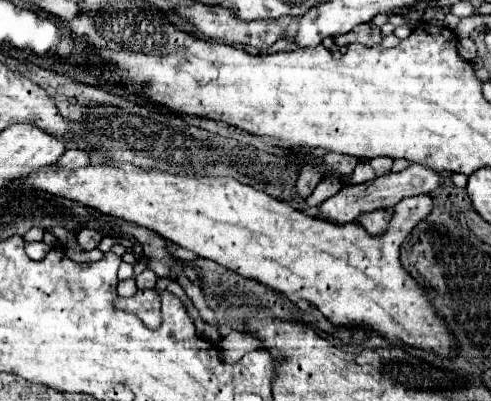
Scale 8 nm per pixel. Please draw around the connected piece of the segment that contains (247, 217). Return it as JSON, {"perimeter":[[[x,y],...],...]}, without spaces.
{"perimeter":[[[97,164],[79,170],[53,170],[51,166],[21,180],[23,184],[35,184],[55,196],[63,196],[81,202],[89,208],[101,210],[103,214],[123,218],[127,222],[145,226],[165,240],[195,252],[199,258],[213,260],[243,278],[257,280],[275,292],[285,294],[293,304],[299,300],[311,302],[323,316],[335,326],[349,328],[369,328],[383,336],[389,344],[403,342],[413,348],[433,352],[441,358],[451,358],[455,348],[455,338],[437,314],[425,290],[401,268],[399,246],[413,230],[413,226],[423,220],[431,210],[429,196],[403,198],[393,208],[393,218],[387,230],[379,236],[371,236],[361,224],[335,224],[319,218],[311,218],[301,210],[291,208],[287,202],[275,200],[265,192],[245,186],[233,178],[197,178],[197,176],[171,176],[155,170],[141,170],[131,164]]]}

